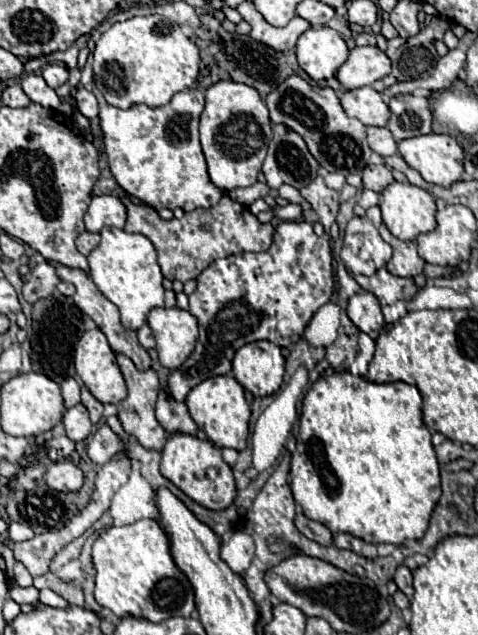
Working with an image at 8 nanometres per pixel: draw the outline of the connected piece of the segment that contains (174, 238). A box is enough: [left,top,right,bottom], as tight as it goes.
[121,194,275,282]

